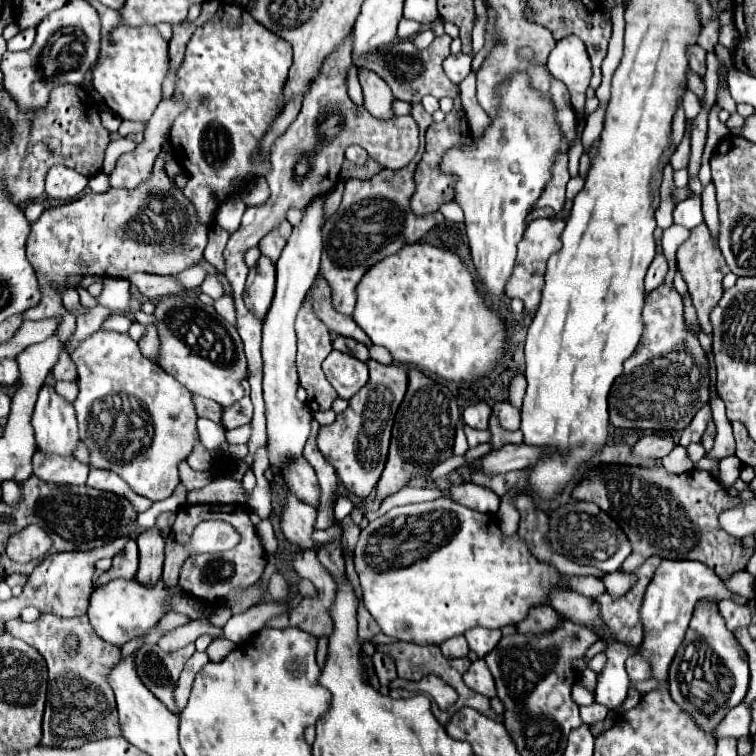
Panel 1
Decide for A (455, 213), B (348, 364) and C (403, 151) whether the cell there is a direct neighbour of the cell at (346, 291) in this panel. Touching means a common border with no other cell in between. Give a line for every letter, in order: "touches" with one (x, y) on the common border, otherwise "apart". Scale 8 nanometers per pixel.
A: touches (442, 214)
B: apart
C: touches (397, 168)

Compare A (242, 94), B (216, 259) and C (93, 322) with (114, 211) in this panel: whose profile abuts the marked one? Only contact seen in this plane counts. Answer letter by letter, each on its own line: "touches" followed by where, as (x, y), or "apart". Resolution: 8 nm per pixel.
A: touches (194, 208)
B: touches (207, 241)
C: touches (72, 333)

